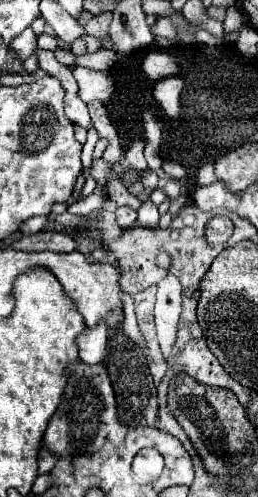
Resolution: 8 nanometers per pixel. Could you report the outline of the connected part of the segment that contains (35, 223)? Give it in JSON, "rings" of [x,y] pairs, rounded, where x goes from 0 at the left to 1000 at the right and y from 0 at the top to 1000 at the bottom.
{"rings":[[[128,435],[128,439],[97,443],[97,447],[81,451],[74,463],[81,463],[89,471],[120,471],[120,467],[151,467],[151,463],[167,463],[174,451],[182,451],[182,439],[174,439],[174,435]]]}

